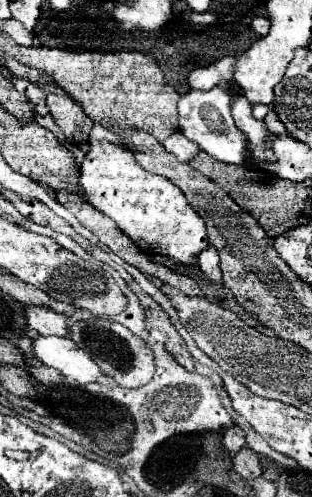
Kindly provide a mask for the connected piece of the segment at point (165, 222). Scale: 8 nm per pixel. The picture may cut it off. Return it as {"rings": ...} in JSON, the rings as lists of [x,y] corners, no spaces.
{"rings":[[[89,140],[89,152],[81,164],[79,184],[85,190],[85,200],[101,210],[105,216],[131,238],[139,248],[145,246],[149,254],[165,254],[183,264],[195,264],[191,256],[197,256],[207,248],[205,222],[189,206],[185,194],[169,182],[169,178],[149,174],[135,160],[135,154],[119,144],[107,140]]]}

